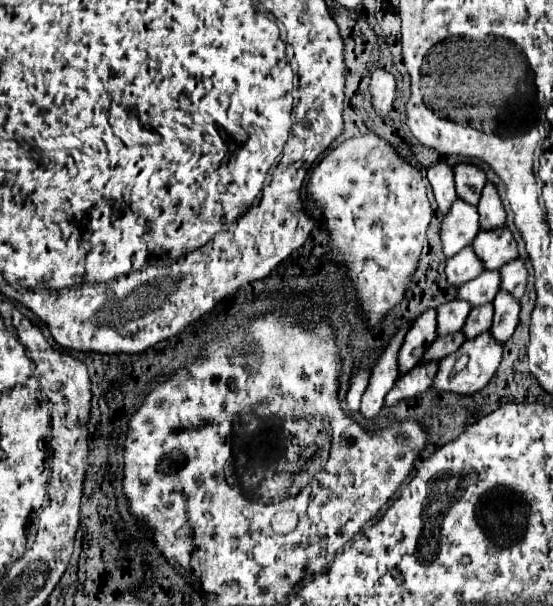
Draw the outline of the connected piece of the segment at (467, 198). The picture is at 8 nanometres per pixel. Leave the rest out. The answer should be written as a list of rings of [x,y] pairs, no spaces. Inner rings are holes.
[[[456,164],[454,176],[456,176],[458,198],[462,198],[464,202],[468,202],[472,206],[478,206],[480,196],[482,196],[482,188],[486,184],[484,172],[474,164]]]

